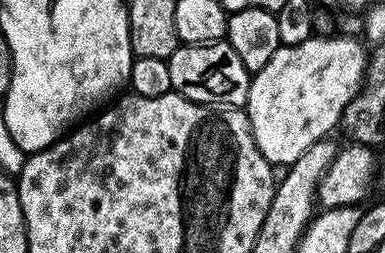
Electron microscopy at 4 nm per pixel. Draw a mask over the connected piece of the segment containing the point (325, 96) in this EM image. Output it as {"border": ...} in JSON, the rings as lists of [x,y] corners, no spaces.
{"border":[[[314,35],[303,43],[281,45],[249,82],[249,126],[259,151],[274,167],[293,165],[311,147],[340,126],[347,103],[365,79],[367,49],[360,40]]]}

